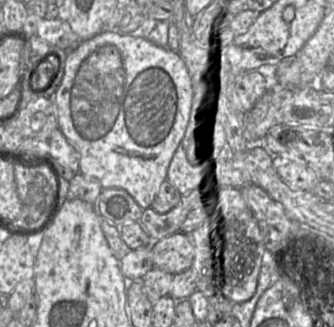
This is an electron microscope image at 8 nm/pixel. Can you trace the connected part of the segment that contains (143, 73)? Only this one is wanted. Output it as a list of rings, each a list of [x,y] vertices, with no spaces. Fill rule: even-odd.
[[[114,31],[102,32],[82,41],[76,48],[67,51],[62,81],[55,92],[58,129],[79,154],[79,172],[95,178],[102,188],[121,188],[127,191],[142,209],[151,207],[161,184],[167,179],[171,159],[185,133],[194,103],[194,86],[185,62],[177,51],[161,47],[148,39]]]

